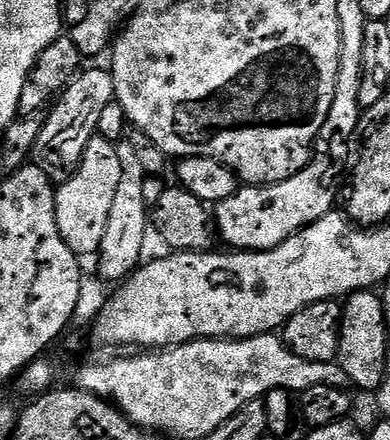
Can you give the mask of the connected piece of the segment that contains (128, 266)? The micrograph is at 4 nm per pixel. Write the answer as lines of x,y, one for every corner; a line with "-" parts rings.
130,141
118,143
121,156
121,184
117,184
117,196
113,199
113,208
109,212
109,224
105,224
105,236
99,245
97,261
99,274
107,282
122,283
139,269
144,261
143,249
147,246
149,234
149,208
144,199
144,183
148,175
144,174
141,163
133,152

